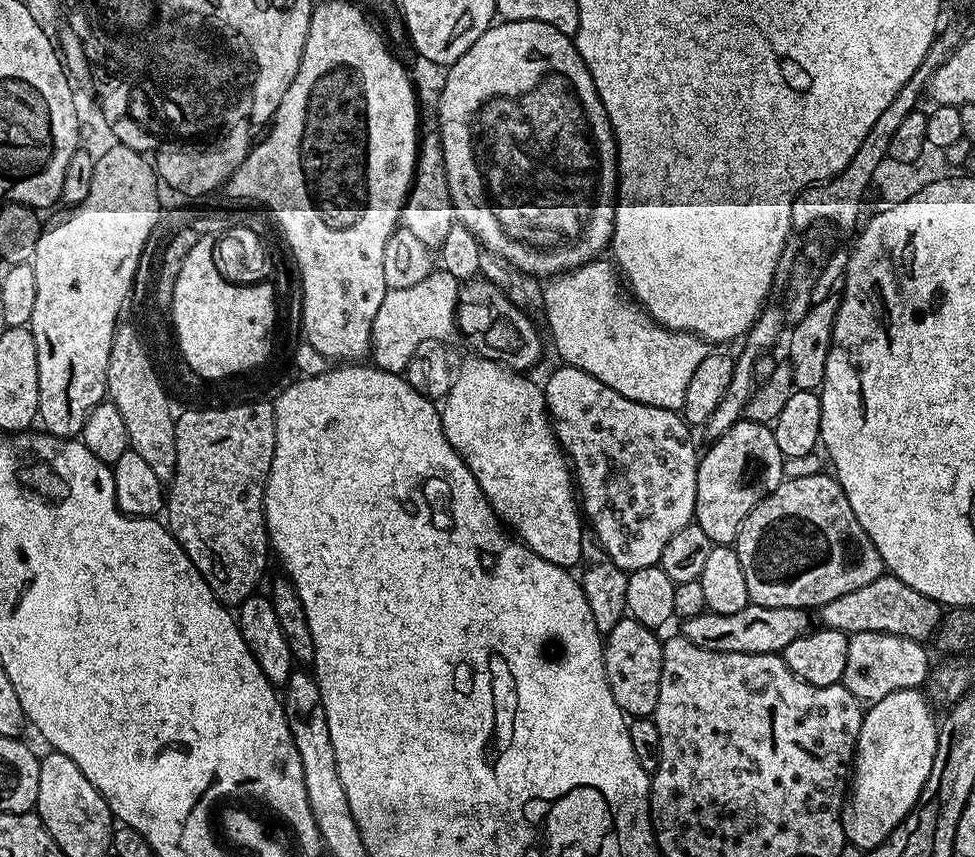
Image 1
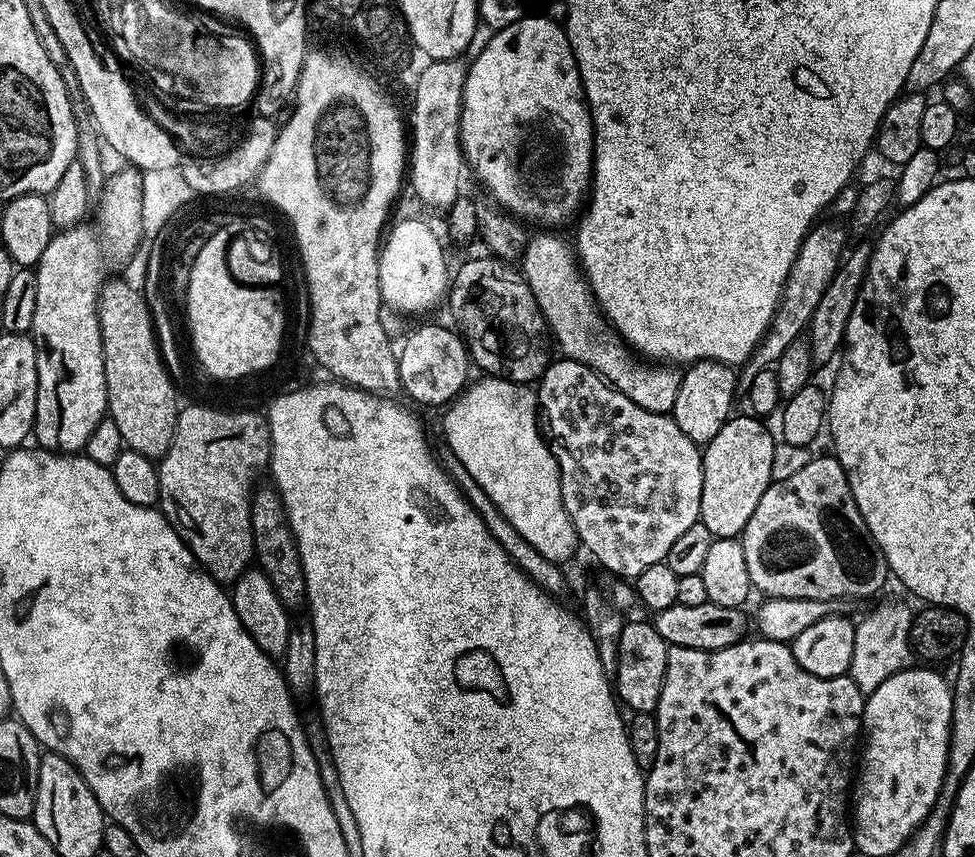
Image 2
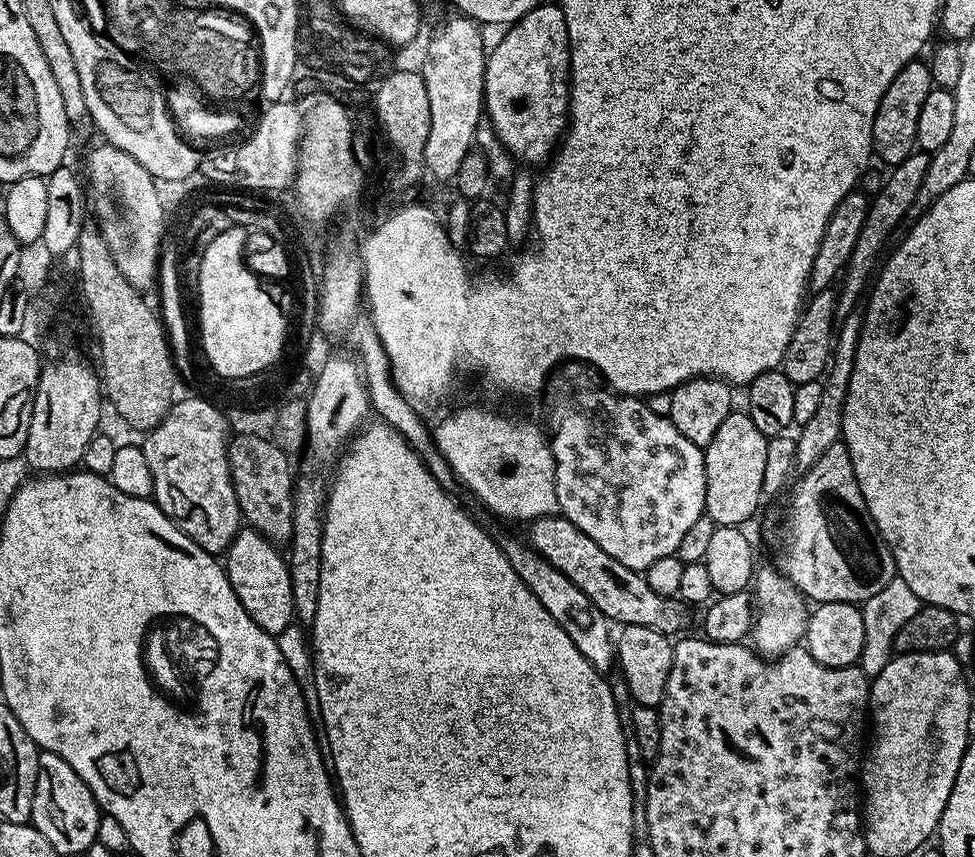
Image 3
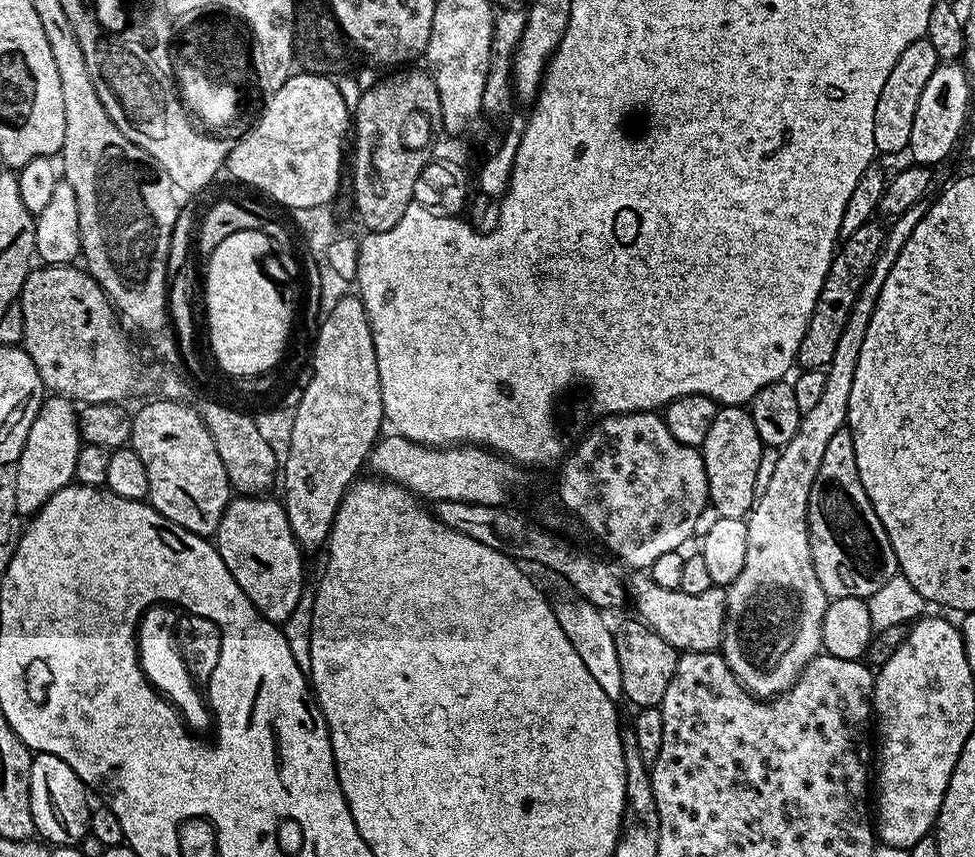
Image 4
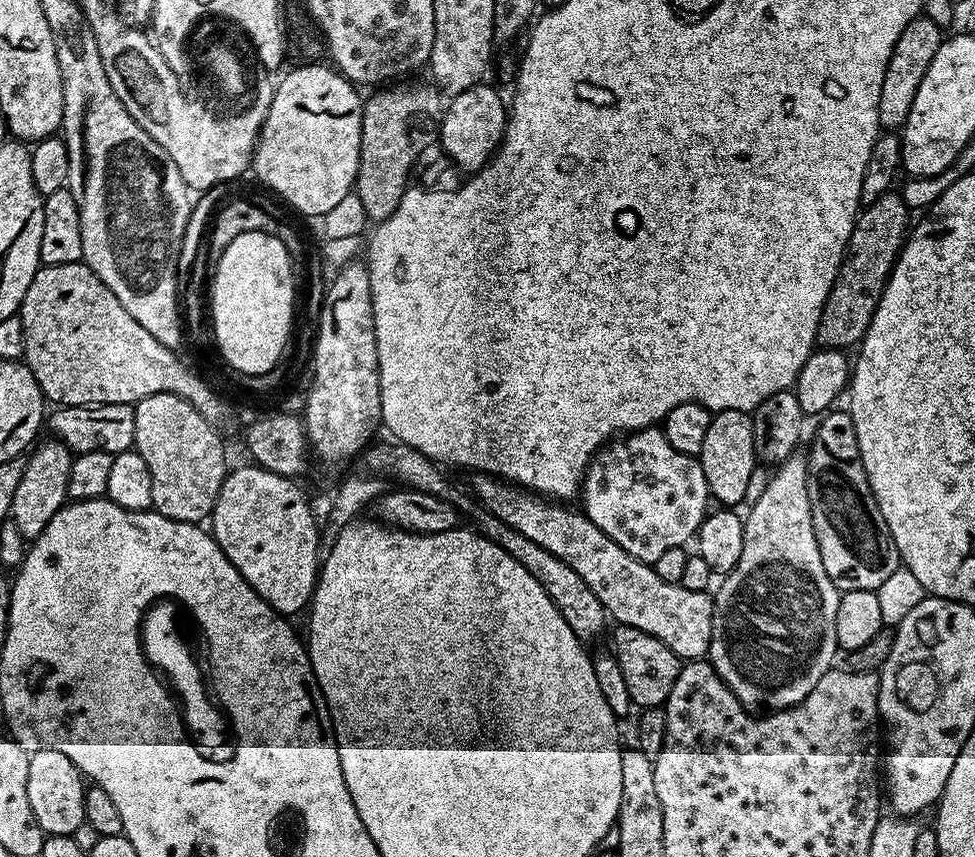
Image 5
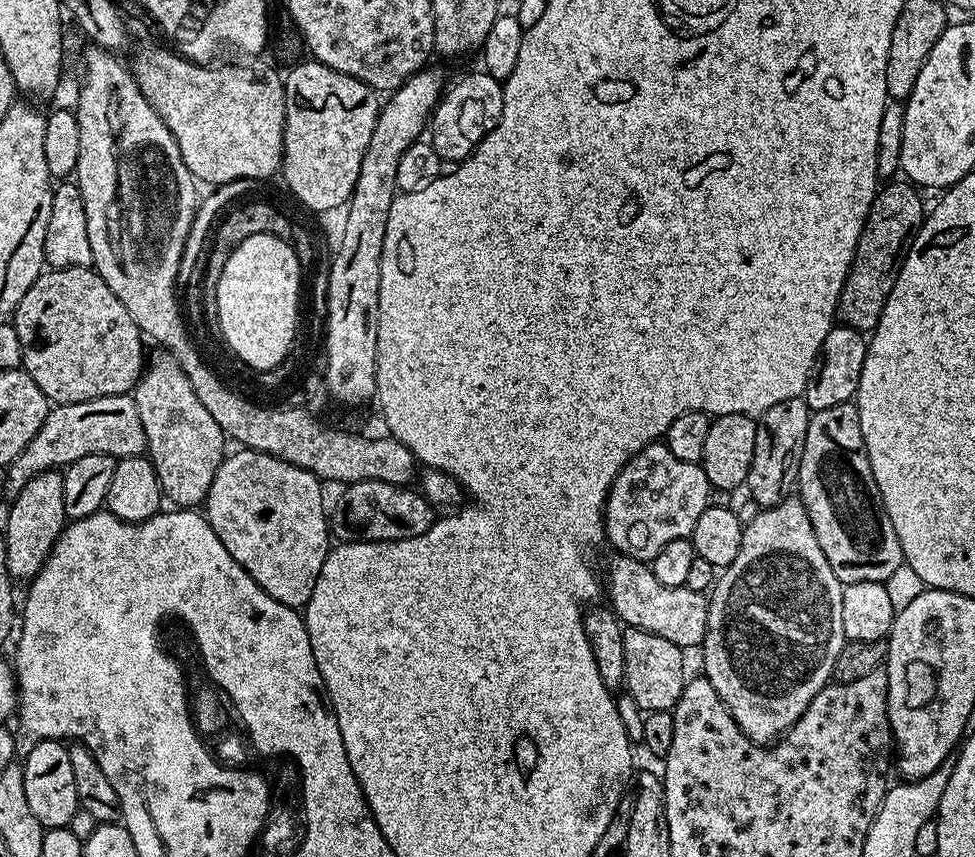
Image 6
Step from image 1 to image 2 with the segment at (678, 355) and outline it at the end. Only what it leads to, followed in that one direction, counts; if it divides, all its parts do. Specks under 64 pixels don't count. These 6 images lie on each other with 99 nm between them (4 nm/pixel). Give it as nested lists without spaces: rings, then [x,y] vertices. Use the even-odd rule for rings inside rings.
[[[552,230],[537,231],[540,233],[527,241],[522,255],[522,273],[541,308],[555,347],[556,344],[560,347],[559,355],[592,368],[612,387],[626,394],[630,402],[638,402],[642,410],[671,413],[674,398],[678,395],[681,373],[672,366],[645,362],[619,336],[610,331],[592,291],[588,288],[588,281],[574,255],[573,247],[569,241],[567,244],[562,237],[548,231]]]

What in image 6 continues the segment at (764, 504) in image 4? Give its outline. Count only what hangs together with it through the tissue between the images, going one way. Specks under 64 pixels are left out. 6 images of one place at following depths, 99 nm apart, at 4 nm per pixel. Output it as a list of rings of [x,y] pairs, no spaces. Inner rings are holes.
[[[789,498],[778,502],[772,508],[760,508],[757,516],[744,524],[742,546],[738,546],[738,558],[734,558],[734,562],[730,562],[730,566],[719,573],[710,592],[708,625],[702,645],[702,653],[704,652],[702,672],[714,686],[714,690],[718,690],[718,698],[722,698],[722,702],[730,710],[734,722],[738,722],[741,730],[755,744],[768,746],[781,739],[784,733],[794,726],[794,722],[798,722],[798,718],[802,718],[806,706],[810,706],[812,699],[823,690],[825,684],[832,680],[834,658],[838,658],[838,650],[842,650],[842,646],[846,642],[842,630],[843,593],[844,585],[834,574],[834,570],[830,570],[830,562],[826,562],[826,554],[822,554],[822,546],[818,546],[818,538],[812,529],[808,509],[805,508],[803,500]]]

